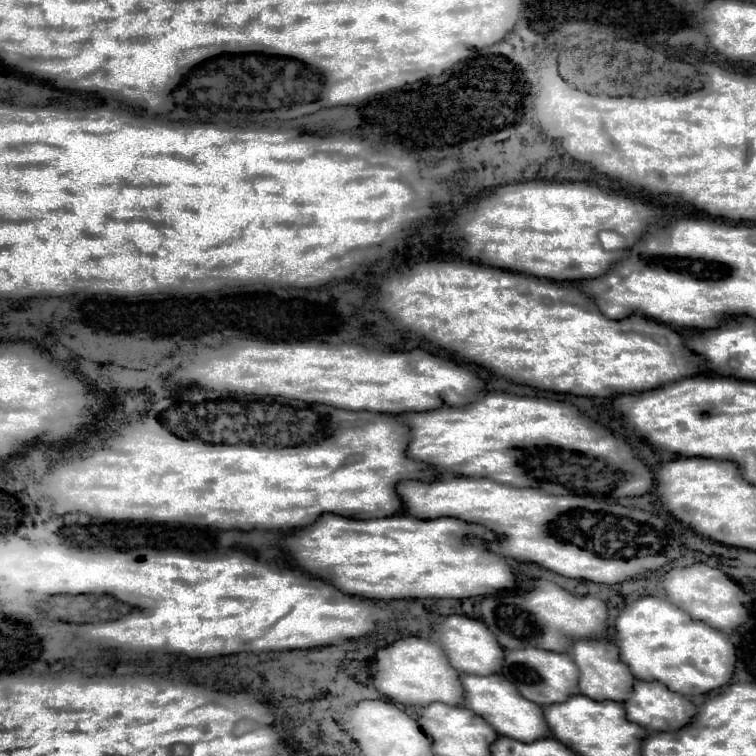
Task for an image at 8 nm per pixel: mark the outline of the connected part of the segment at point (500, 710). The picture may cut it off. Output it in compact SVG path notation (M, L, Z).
M459 674L459 680L463 682L463 690L465 690L463 706L479 714L485 722L489 722L499 736L515 738L521 742L533 742L549 736L549 728L545 724L541 706L523 698L519 690L515 690L515 686L511 686L511 682L501 674L491 674L491 676Z

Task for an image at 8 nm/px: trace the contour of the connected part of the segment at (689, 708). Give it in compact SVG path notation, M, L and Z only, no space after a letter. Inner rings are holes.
M637 680L623 706L631 722L653 732L679 730L689 724L695 714L695 706L683 694L671 692L659 682Z

